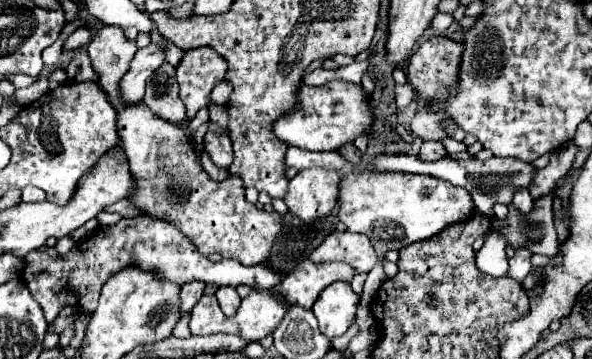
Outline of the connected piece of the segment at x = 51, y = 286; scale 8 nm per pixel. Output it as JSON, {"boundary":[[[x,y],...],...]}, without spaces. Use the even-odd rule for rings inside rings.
{"boundary":[[[132,217],[132,219],[120,219],[116,225],[98,227],[92,237],[80,241],[74,245],[74,249],[66,255],[60,255],[56,259],[50,259],[48,253],[36,251],[28,253],[24,257],[24,273],[22,279],[26,281],[32,297],[40,303],[44,317],[48,325],[54,323],[58,317],[58,309],[64,305],[76,305],[80,301],[78,293],[100,293],[104,281],[112,271],[120,271],[122,267],[134,263],[140,269],[154,269],[164,279],[174,281],[178,285],[184,285],[188,281],[204,281],[204,283],[216,283],[216,285],[250,285],[252,289],[270,289],[280,283],[280,275],[268,269],[266,265],[252,265],[246,267],[232,259],[222,259],[218,263],[212,263],[208,257],[202,257],[194,245],[180,233],[176,227],[168,225],[168,221],[158,217]]]}

